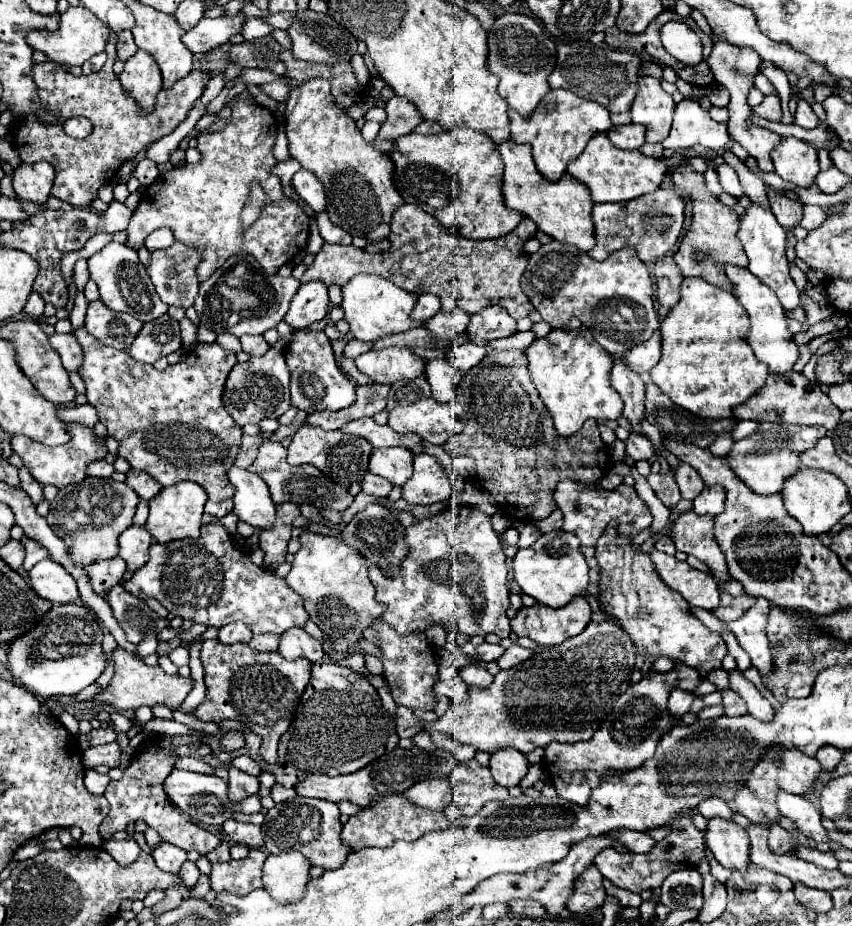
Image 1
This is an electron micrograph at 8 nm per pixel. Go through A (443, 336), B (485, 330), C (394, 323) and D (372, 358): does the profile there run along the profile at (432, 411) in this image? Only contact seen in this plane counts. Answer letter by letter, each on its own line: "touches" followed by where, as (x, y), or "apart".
A: apart
B: apart
C: apart
D: touches (406, 379)

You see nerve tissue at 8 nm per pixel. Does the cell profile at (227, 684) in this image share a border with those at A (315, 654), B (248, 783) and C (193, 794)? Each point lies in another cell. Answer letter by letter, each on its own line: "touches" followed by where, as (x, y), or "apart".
A: touches (295, 658)
B: apart
C: apart

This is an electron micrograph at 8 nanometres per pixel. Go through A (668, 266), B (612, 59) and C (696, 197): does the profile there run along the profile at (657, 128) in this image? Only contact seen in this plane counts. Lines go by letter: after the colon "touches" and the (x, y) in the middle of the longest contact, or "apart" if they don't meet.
A: apart
B: touches (635, 94)
C: apart

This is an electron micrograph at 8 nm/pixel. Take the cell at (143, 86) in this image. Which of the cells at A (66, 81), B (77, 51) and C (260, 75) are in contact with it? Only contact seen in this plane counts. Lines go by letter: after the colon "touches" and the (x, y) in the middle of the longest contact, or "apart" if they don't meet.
A: touches (135, 100)
B: apart
C: apart

